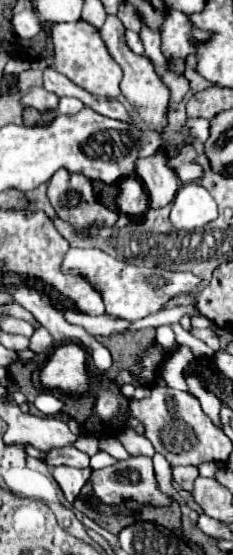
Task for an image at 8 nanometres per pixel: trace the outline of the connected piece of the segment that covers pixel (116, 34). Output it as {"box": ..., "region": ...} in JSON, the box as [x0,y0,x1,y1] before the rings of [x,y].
{"box":[102,16,170,130],"region":[[[108,16],[106,22],[104,22],[104,28],[102,28],[102,40],[110,52],[110,56],[116,60],[116,64],[124,70],[124,78],[122,78],[122,84],[120,84],[120,90],[122,94],[126,96],[128,102],[132,102],[138,112],[142,114],[144,122],[148,128],[152,130],[160,130],[160,124],[162,124],[162,118],[164,118],[164,112],[166,112],[166,106],[168,106],[168,100],[170,100],[170,90],[168,86],[162,82],[162,78],[156,74],[154,70],[154,64],[150,62],[150,58],[146,56],[138,56],[134,54],[128,44],[126,44],[126,38],[124,38],[124,32],[126,28],[122,26],[122,22],[116,18],[116,16]]]}

